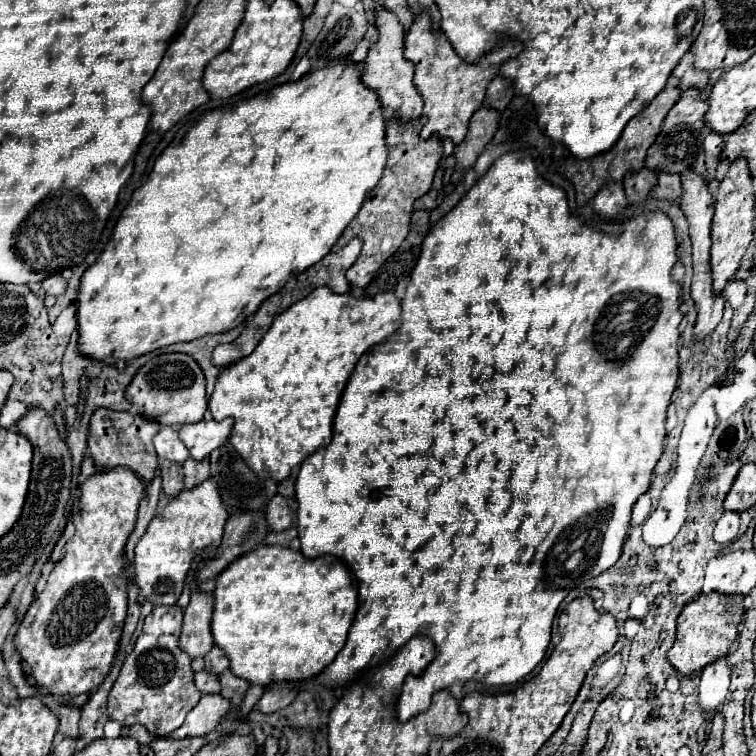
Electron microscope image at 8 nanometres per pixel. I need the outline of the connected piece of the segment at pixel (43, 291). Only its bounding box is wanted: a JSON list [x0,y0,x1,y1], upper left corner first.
[39,275,67,297]

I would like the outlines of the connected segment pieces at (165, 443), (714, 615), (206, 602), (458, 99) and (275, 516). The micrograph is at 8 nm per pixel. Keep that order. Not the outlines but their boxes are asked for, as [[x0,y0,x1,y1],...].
[[153,427,189,463],[667,591,743,675],[179,591,213,659],[405,13,523,145],[267,493,293,531]]

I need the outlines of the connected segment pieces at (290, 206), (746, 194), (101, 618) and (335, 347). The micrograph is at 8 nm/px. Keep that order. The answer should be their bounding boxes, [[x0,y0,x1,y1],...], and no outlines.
[[77,57,385,363],[711,159,755,293],[13,467,145,698],[209,287,401,483]]

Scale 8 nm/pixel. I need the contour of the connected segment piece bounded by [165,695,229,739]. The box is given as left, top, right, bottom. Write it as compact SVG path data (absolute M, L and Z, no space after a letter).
M203 695L187 715L185 723L175 729L165 739L185 739L185 737L203 737L215 729L215 725L227 715L229 701L221 695Z

